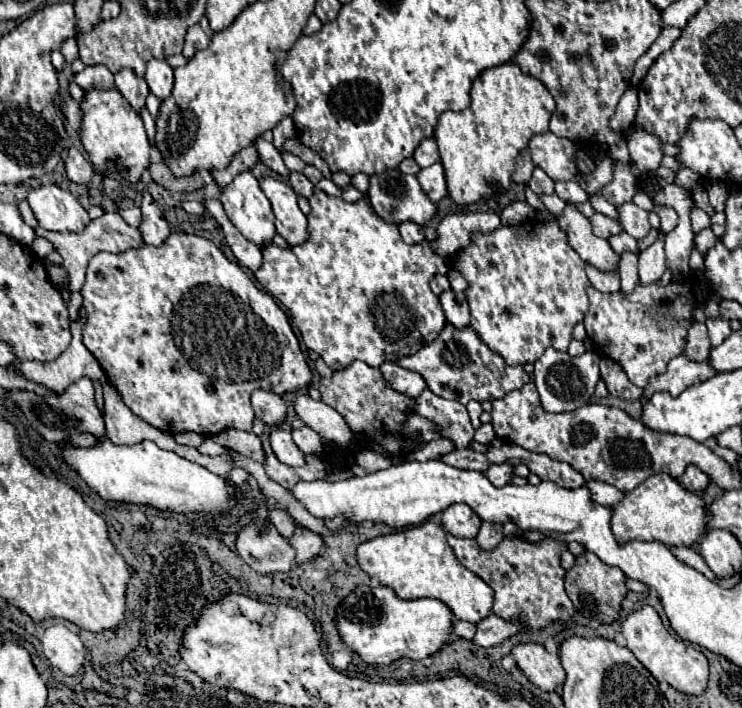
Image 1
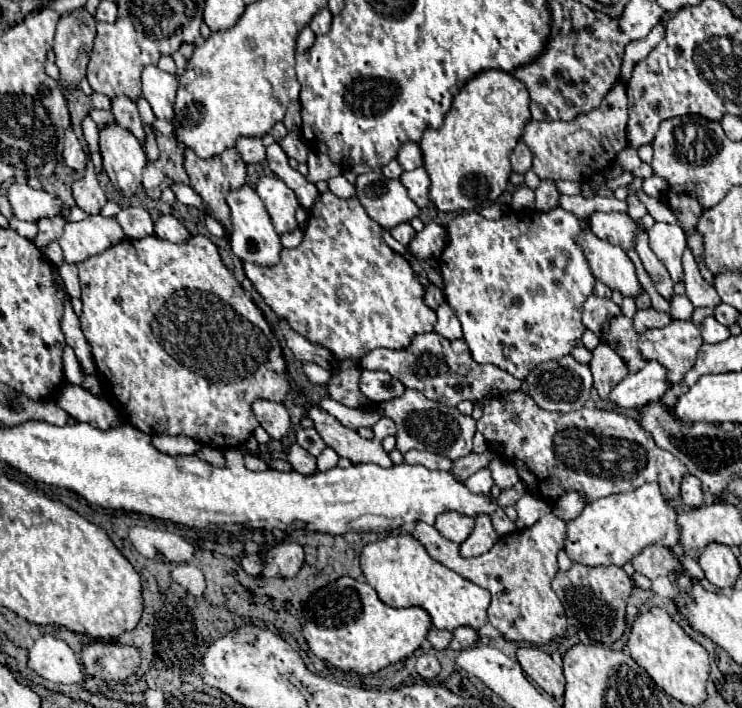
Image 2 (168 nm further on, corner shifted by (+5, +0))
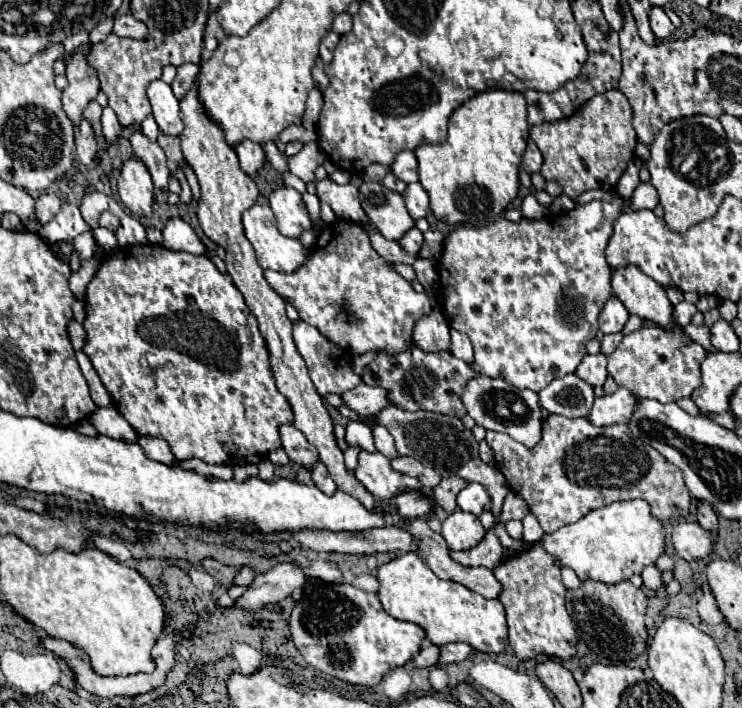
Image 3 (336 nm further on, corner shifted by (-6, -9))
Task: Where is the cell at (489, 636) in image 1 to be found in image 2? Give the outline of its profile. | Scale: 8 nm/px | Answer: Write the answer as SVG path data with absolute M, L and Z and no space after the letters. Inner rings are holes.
M458 627L452 631L452 641L448 645L448 649L452 651L462 651L466 647L474 647L478 641L478 633L470 627Z

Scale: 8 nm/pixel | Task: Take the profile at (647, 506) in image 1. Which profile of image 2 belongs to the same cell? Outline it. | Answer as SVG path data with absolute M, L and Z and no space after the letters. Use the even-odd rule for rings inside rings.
M646 483L630 493L616 493L588 503L578 517L566 521L564 551L574 563L588 567L624 567L648 545L674 547L678 543L676 511L664 501L656 483Z

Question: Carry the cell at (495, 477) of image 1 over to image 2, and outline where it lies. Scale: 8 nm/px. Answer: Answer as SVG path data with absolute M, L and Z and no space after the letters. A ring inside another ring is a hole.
M480 469L472 477L468 477L464 481L464 485L468 485L468 489L472 489L472 493L490 493L494 481L492 481L488 469Z

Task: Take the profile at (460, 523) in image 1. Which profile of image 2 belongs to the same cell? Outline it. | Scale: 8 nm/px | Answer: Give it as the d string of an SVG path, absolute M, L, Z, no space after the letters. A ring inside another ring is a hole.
M446 511L446 513L440 513L436 517L436 523L434 527L438 529L438 533L454 543L462 543L474 529L474 519L468 517L468 515L462 515L462 513L456 513L456 511Z

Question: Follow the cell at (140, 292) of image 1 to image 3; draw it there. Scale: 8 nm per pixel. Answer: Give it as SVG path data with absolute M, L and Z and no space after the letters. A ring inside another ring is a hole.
M139 244L139 246L107 252L99 264L99 270L95 272L93 280L87 286L85 310L87 310L87 318L83 322L83 328L87 332L87 342L83 346L83 352L89 356L91 364L99 372L105 388L109 390L113 398L115 408L125 416L125 420L135 428L135 432L139 432L139 436L153 436L153 438L167 440L179 460L201 458L211 464L227 464L227 466L259 464L261 460L267 458L267 454L273 448L281 446L279 426L293 422L293 410L287 398L275 386L275 378L273 378L273 370L269 362L269 350L257 328L255 316L249 312L231 276L219 272L219 268L213 264L209 256L193 256L187 252L175 252L159 244Z

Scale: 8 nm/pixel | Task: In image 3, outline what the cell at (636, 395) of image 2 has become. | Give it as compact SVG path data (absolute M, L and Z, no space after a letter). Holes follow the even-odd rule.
M619 388L615 394L595 398L593 410L589 414L589 422L595 426L627 424L633 416L637 402L639 402L639 398L631 390Z

